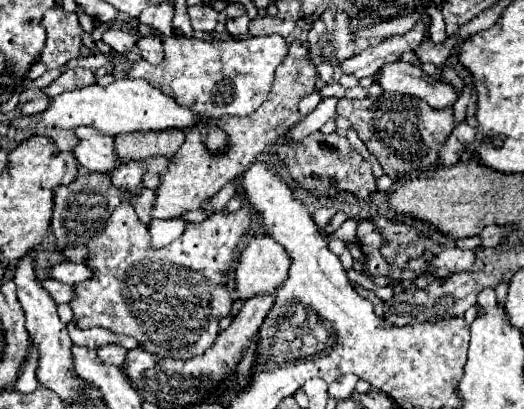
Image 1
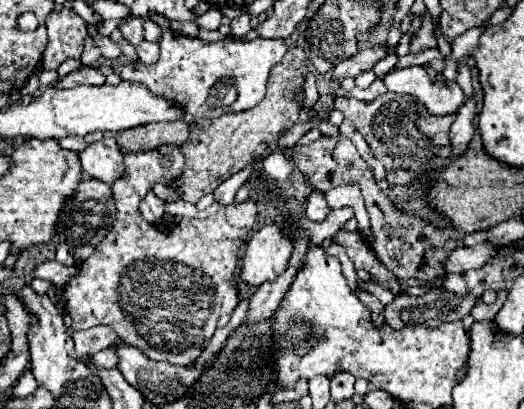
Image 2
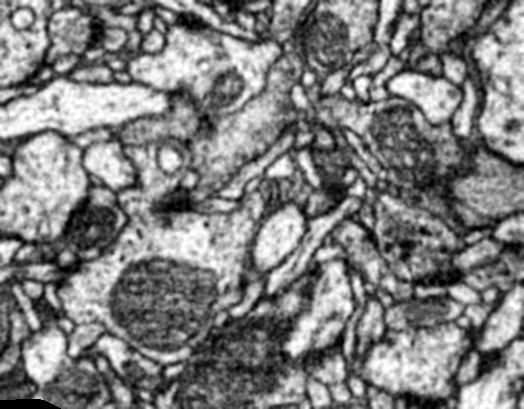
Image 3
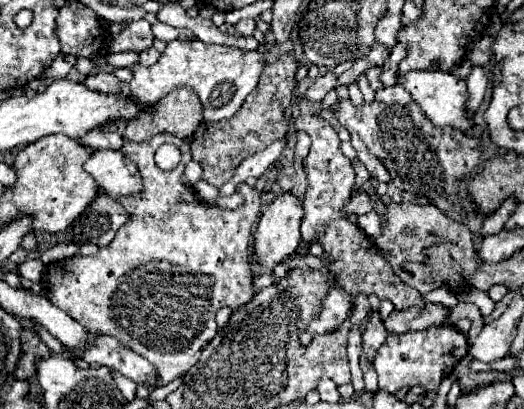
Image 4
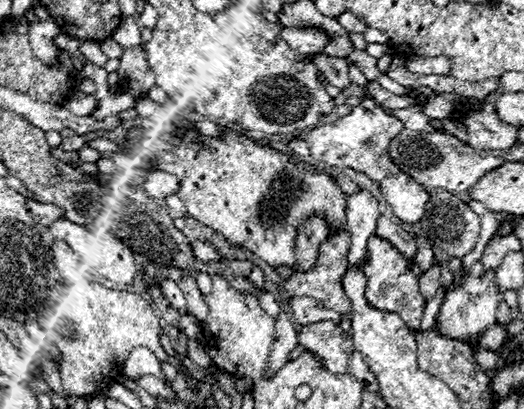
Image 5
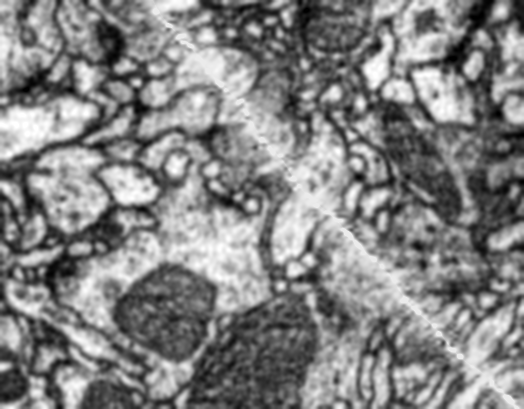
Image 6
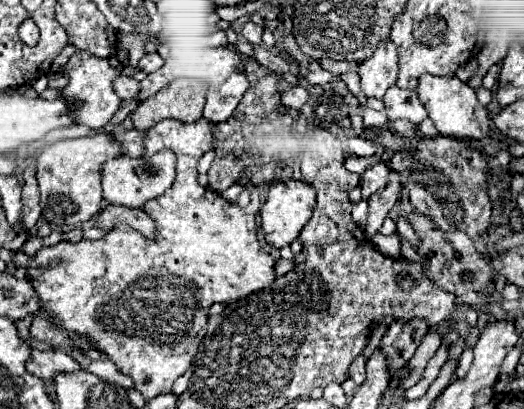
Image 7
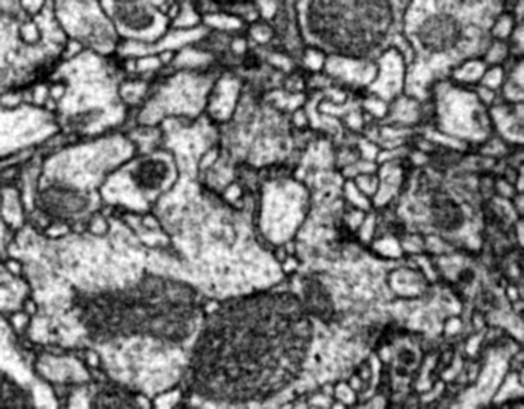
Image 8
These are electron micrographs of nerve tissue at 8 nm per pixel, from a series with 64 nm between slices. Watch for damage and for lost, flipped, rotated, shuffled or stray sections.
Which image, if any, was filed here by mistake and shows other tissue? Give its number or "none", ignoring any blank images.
5

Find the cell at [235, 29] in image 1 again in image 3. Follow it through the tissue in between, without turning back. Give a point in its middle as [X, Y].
[245, 20]

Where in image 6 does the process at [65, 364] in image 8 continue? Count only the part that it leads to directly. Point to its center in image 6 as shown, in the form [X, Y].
[47, 355]

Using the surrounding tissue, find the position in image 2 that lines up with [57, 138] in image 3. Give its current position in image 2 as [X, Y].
[57, 141]

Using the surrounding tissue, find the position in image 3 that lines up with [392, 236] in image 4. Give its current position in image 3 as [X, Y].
[391, 233]

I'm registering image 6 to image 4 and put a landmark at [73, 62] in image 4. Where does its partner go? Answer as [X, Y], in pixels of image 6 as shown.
[73, 66]

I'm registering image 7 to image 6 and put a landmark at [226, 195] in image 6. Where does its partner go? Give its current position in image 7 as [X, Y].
[214, 192]

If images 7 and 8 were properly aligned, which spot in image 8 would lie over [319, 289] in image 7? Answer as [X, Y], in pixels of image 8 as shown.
[318, 291]

